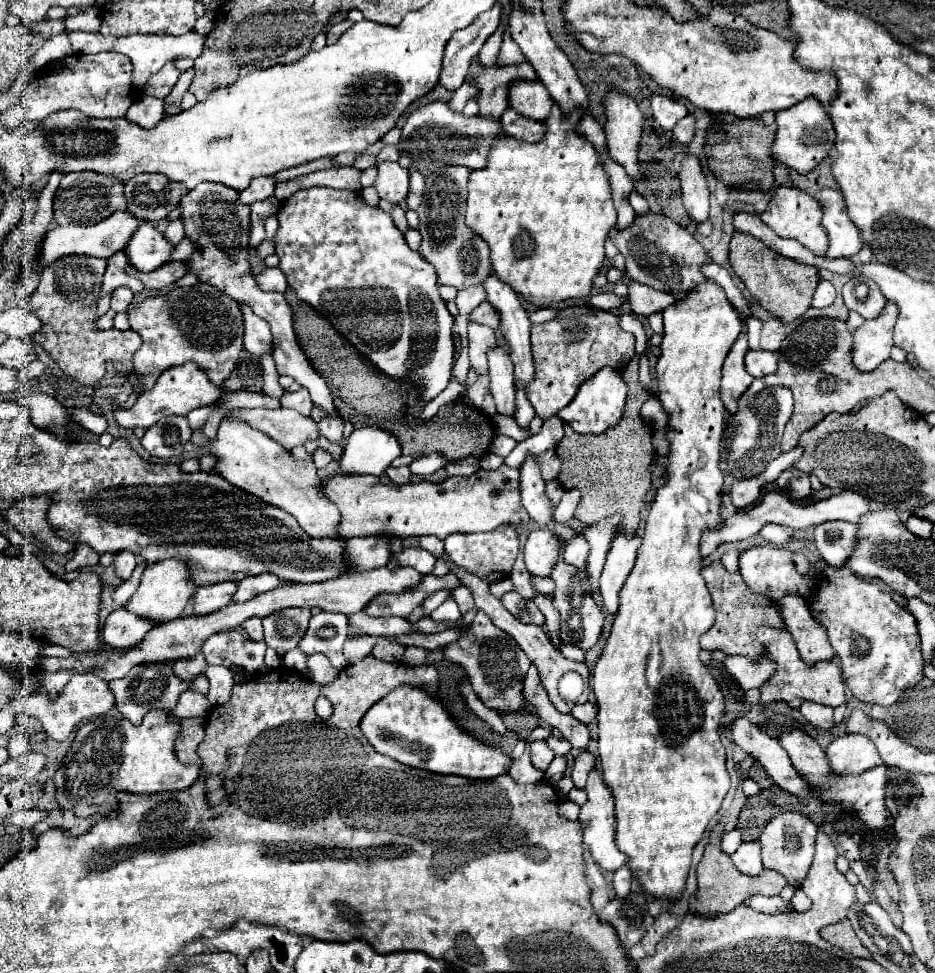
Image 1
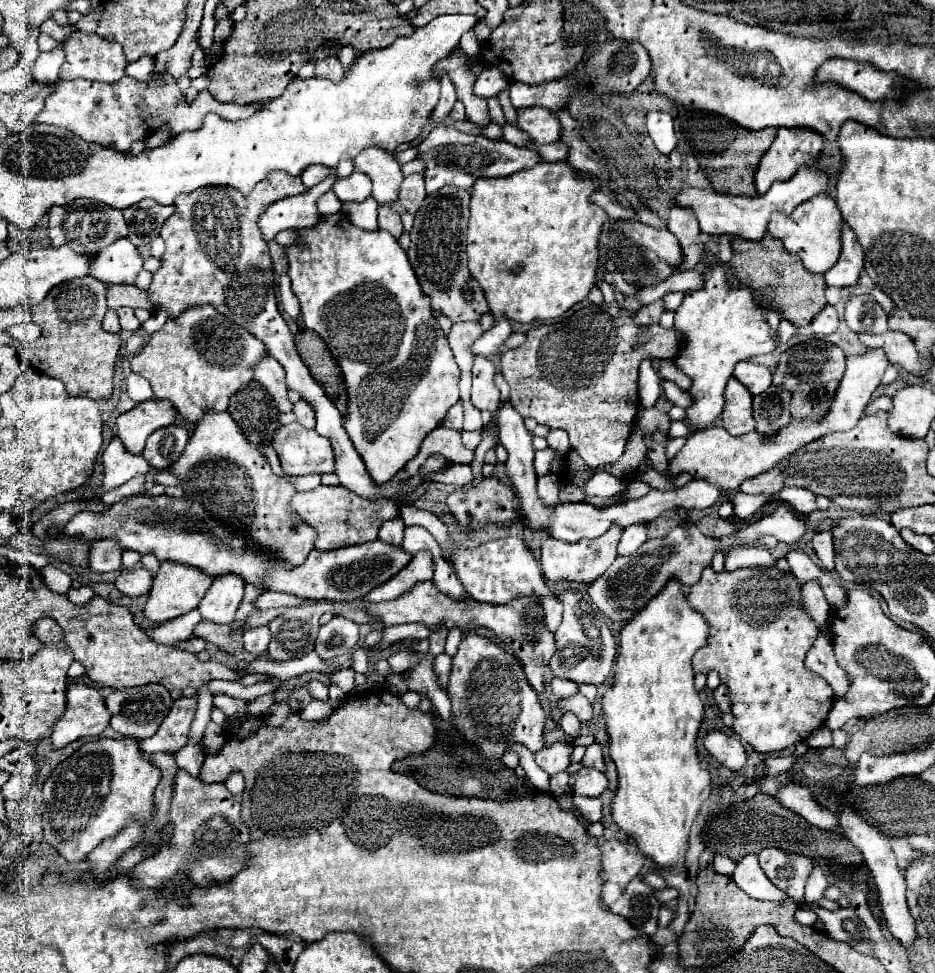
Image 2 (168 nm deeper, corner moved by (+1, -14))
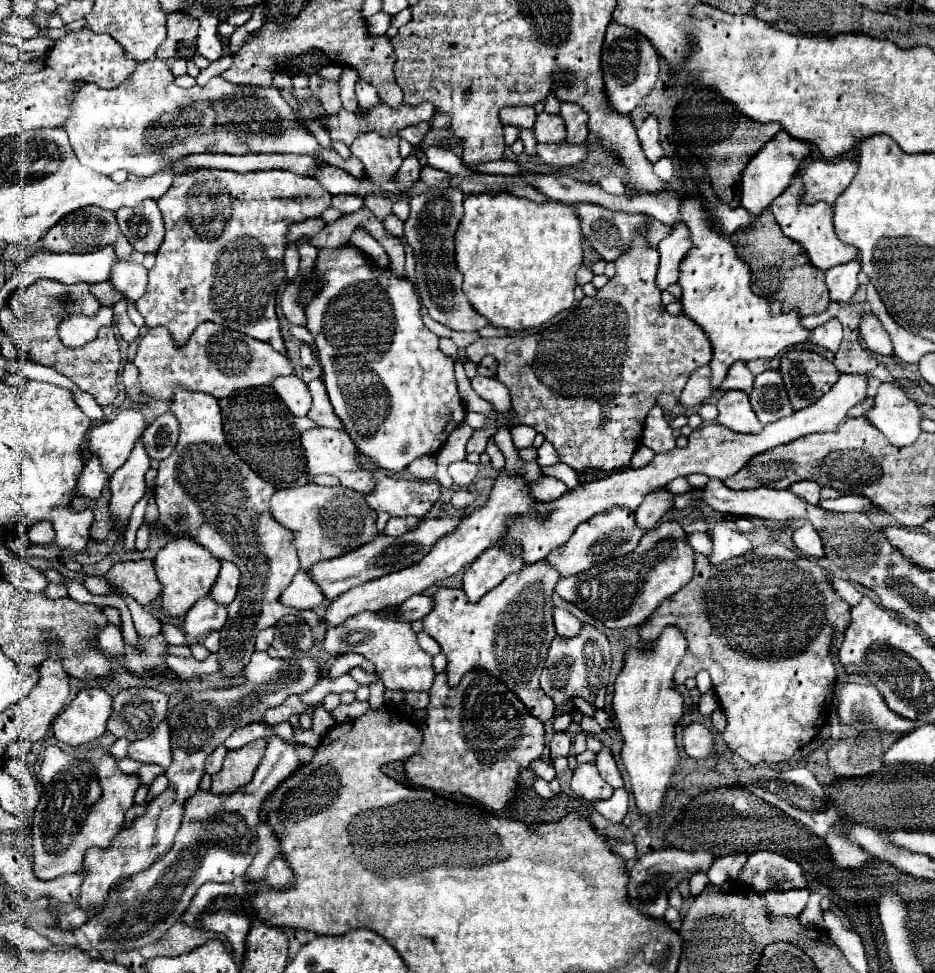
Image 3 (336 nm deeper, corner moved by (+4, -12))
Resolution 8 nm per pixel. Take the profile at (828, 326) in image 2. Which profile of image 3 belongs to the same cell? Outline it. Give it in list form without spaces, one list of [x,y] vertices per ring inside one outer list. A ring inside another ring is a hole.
[[[829,319],[827,323],[823,323],[811,331],[811,341],[827,347],[829,351],[837,351],[841,339],[843,339],[843,329],[837,319]]]

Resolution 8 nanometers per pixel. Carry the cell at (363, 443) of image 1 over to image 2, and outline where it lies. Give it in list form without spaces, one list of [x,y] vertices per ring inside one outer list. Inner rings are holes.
[[[340,211],[320,217],[316,227],[300,229],[300,235],[302,245],[286,249],[292,291],[300,301],[306,329],[326,341],[342,371],[348,395],[346,415],[342,417],[344,429],[360,451],[372,479],[386,483],[418,455],[426,435],[440,427],[448,409],[458,403],[458,365],[438,319],[432,315],[428,297],[420,291],[406,251],[388,231],[358,229]]]

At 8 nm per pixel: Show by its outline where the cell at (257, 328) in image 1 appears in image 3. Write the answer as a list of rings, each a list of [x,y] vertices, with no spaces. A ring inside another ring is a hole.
[[[297,375],[277,377],[269,387],[283,399],[283,403],[293,415],[307,415],[311,397],[309,397],[307,385]]]

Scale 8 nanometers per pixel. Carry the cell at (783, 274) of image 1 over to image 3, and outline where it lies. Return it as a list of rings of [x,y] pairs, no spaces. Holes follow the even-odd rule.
[[[769,209],[755,217],[749,231],[737,231],[729,237],[737,249],[741,261],[751,269],[751,291],[763,297],[765,301],[779,301],[783,311],[797,311],[801,317],[819,315],[829,305],[829,291],[825,285],[825,271],[819,271],[811,265],[805,249],[787,239],[779,229],[775,217]]]

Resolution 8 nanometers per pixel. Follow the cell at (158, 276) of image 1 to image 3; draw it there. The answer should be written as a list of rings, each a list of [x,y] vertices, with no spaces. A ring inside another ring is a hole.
[[[109,281],[91,285],[91,293],[101,301],[101,305],[109,305],[109,307],[115,305],[117,301],[125,299],[125,297],[121,297],[121,293],[117,293],[117,289],[113,289],[113,285],[109,285]]]

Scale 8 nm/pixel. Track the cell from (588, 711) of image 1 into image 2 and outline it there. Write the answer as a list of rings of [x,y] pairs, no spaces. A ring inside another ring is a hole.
[[[564,713],[562,719],[560,719],[560,727],[566,735],[576,735],[580,731],[580,721],[576,719],[576,715],[570,715],[570,713]]]

